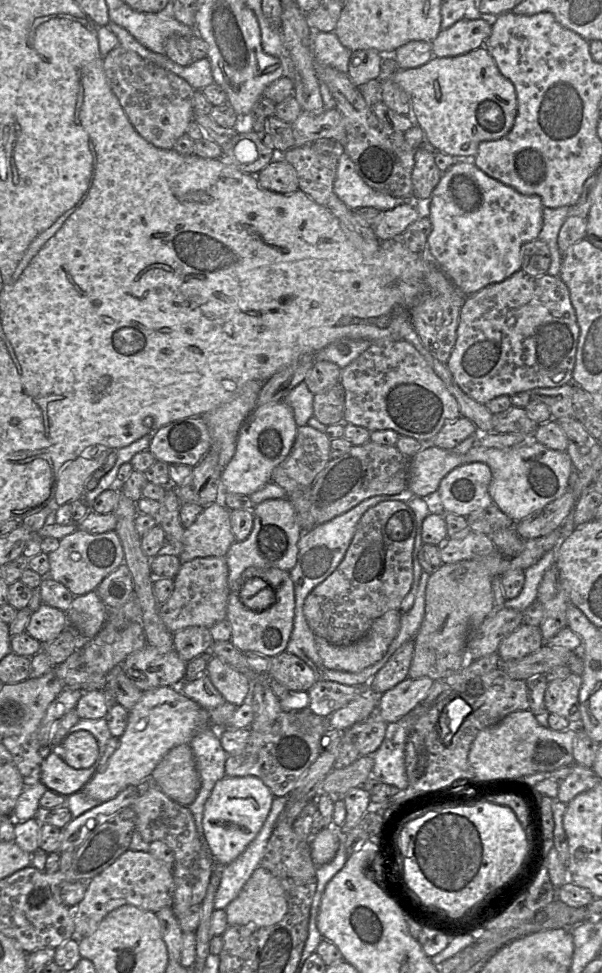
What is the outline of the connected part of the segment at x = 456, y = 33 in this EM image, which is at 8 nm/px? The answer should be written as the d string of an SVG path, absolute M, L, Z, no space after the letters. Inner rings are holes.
M462 19L439 32L431 42L436 57L463 55L484 45L492 30L491 19Z

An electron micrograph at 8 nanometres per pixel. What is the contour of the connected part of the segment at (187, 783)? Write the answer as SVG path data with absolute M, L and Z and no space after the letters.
M190 745L172 748L154 768L151 780L170 799L188 807L201 784Z

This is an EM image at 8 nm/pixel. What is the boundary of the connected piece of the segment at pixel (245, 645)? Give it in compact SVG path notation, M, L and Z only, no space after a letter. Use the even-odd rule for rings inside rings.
M249 567L243 571L235 583L235 588L228 596L226 619L231 625L230 642L241 652L261 653L268 657L274 657L286 650L289 638L293 630L295 610L294 585L288 571L277 568L261 569ZM261 578L272 587L276 601L268 609L262 612L254 612L246 608L240 600L240 590L247 580Z

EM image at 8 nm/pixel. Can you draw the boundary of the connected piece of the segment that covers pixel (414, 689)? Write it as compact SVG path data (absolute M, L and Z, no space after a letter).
M407 677L393 688L378 696L376 715L386 723L399 720L424 700L434 680L429 677Z

